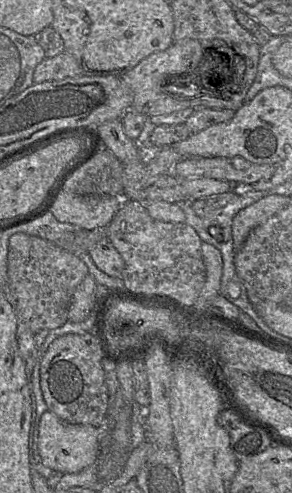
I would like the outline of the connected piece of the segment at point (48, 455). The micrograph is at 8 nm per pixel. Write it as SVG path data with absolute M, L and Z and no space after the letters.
M46 410L39 421L36 449L39 461L44 467L58 473L78 473L94 465L99 458L97 429L88 424L67 423L53 412Z

